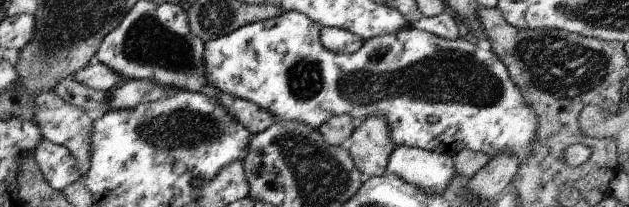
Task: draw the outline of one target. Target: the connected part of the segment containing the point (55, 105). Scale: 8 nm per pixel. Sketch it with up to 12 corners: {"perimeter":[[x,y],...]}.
{"perimeter":[[54,91],[35,98],[44,139],[67,147],[81,177],[93,119]]}

